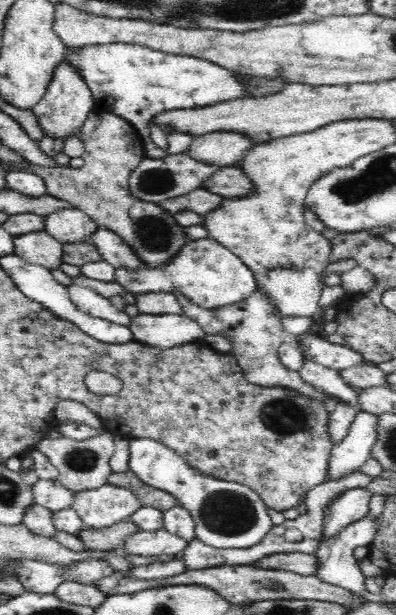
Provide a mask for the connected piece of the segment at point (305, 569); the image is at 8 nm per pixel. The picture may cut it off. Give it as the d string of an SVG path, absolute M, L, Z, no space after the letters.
M280 553L264 559L260 558L252 564L252 567L264 570L286 570L303 576L316 576L318 559L315 554Z

